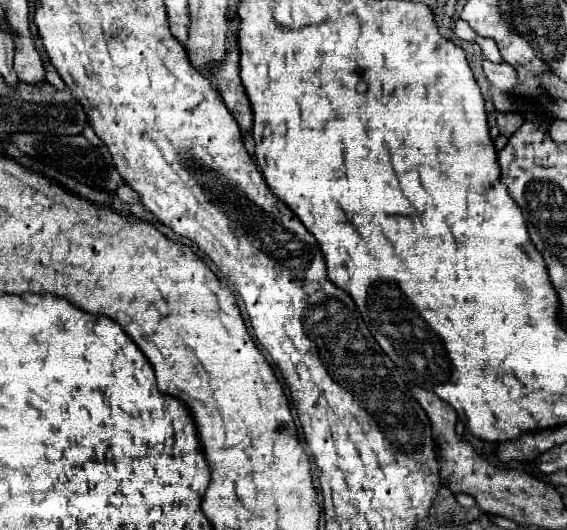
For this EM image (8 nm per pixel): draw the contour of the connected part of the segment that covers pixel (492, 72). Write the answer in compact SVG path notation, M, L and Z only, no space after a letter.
M484 59L484 72L486 78L492 86L496 86L500 92L504 94L512 94L514 88L518 86L518 74L514 70L514 66L502 62L502 64L494 64Z

